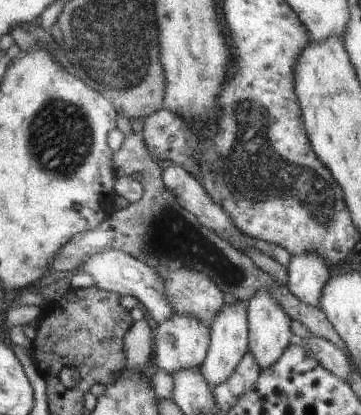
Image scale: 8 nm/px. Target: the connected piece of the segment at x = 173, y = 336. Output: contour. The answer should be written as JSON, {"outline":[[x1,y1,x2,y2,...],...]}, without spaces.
{"outline":[[174,313,172,318,158,325,153,338,153,361,156,366,168,374,182,372,188,368,200,368,206,358,209,347,210,327,196,316]]}

